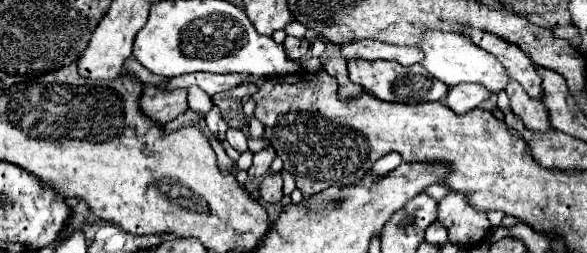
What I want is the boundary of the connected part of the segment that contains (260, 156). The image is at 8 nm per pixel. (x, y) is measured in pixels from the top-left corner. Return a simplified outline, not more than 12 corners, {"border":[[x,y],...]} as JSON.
{"border":[[272,148],[254,154],[250,178],[264,176],[276,154]]}

